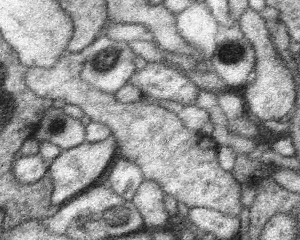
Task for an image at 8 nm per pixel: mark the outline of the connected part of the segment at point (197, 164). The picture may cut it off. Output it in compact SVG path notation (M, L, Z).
M63 52L61 58L57 58L57 64L53 64L51 68L31 66L25 74L25 86L43 100L63 100L69 106L77 106L91 122L105 124L105 128L109 128L115 136L123 160L135 164L141 170L143 178L157 182L167 196L173 196L187 208L205 206L223 214L235 214L237 218L241 210L239 198L243 192L243 184L239 184L233 174L219 168L219 146L211 140L211 136L203 136L199 132L183 128L181 120L161 106L143 102L119 104L113 100L111 94L101 94L99 90L81 82L83 62L85 56L81 52Z

